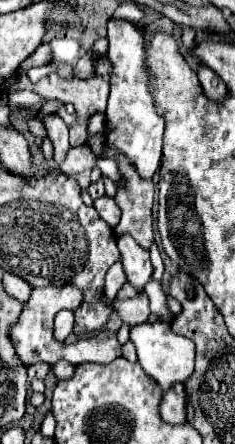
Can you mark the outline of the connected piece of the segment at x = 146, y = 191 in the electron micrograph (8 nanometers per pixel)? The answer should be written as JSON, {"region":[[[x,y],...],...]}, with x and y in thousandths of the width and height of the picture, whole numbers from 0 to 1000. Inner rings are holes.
{"region":[[[447,333],[447,351],[481,356],[498,365],[515,392],[540,405],[532,423],[506,423],[498,441],[489,441],[489,455],[523,477],[515,500],[489,509],[489,527],[498,532],[557,527],[591,554],[634,559],[651,550],[643,468],[651,468],[660,414],[643,405],[600,401],[532,351],[489,347],[464,333]]]}

